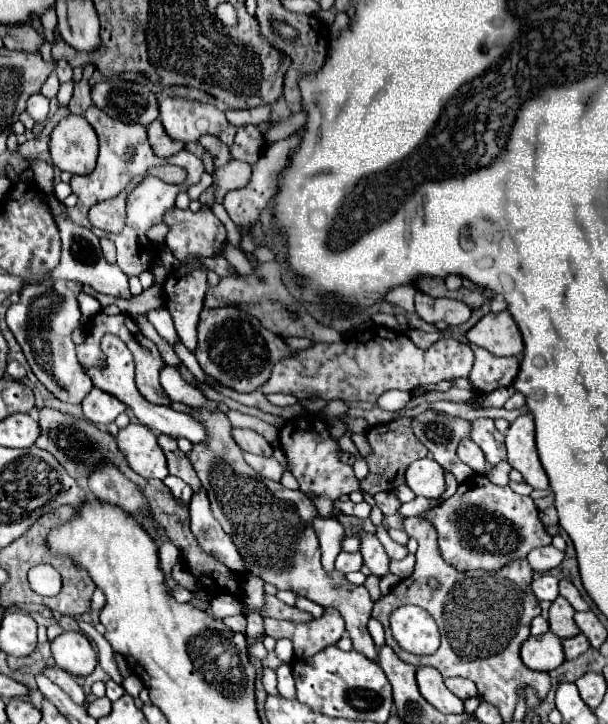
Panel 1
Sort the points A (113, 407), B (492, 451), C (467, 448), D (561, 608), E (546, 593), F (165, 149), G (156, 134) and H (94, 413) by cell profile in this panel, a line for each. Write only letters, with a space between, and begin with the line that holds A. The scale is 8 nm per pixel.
A H
B
C
D
E
F G

